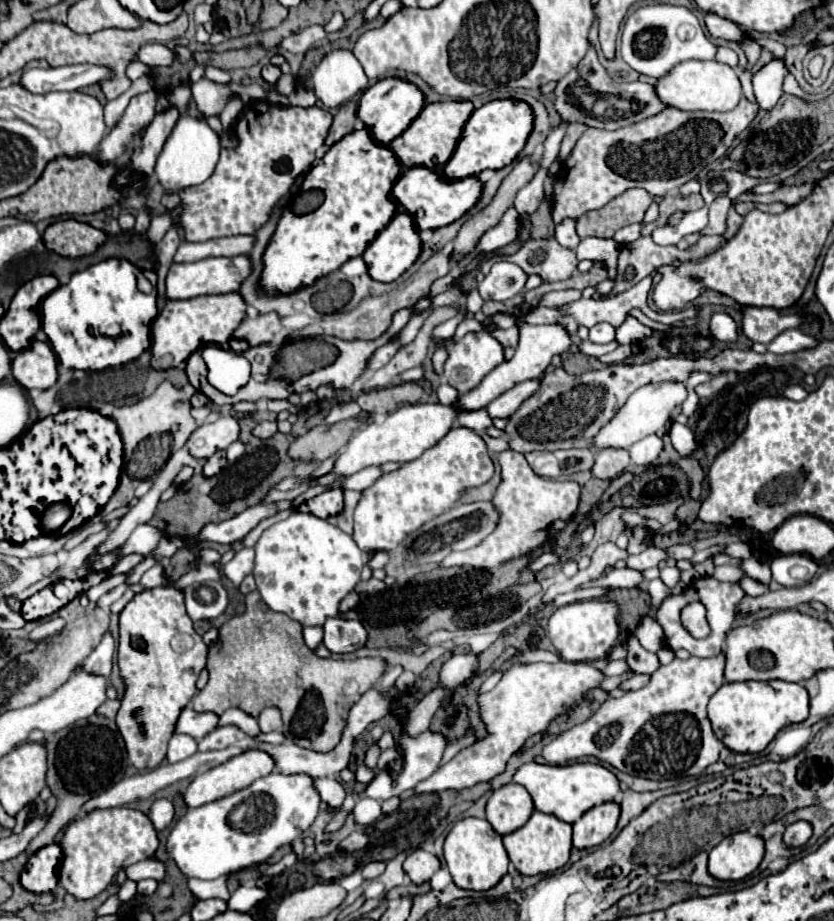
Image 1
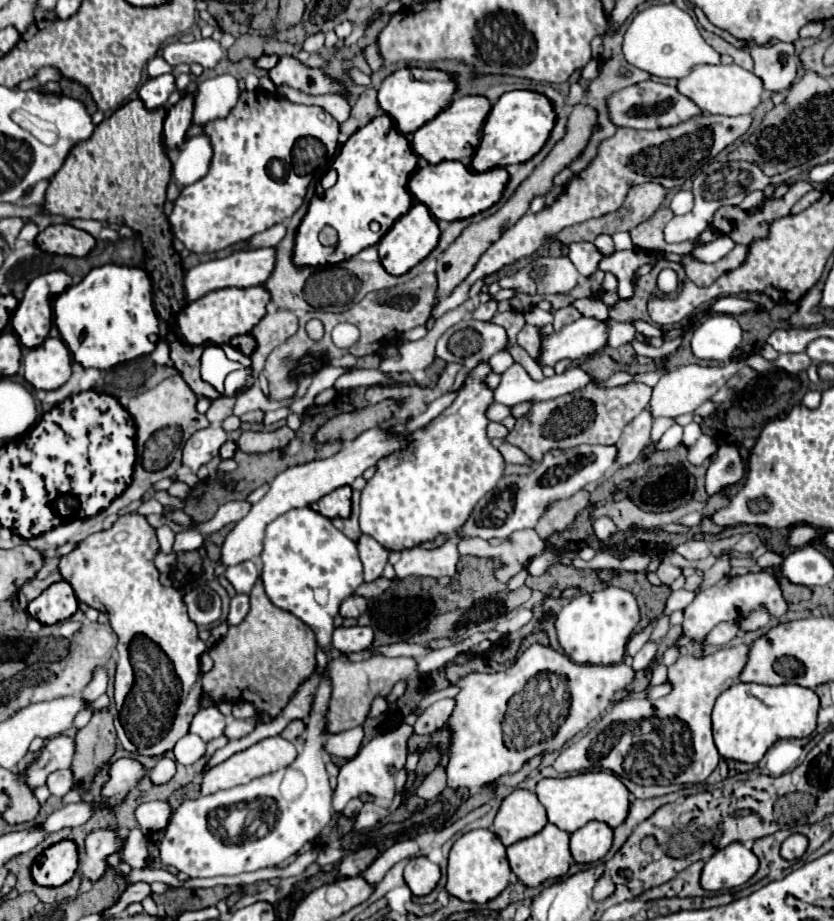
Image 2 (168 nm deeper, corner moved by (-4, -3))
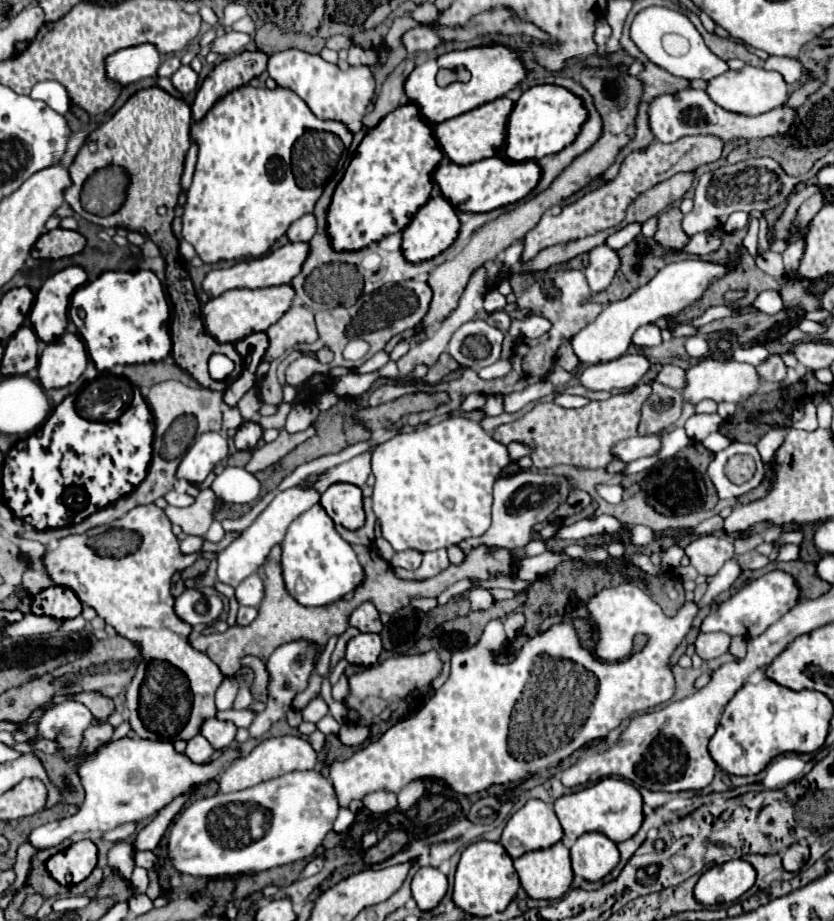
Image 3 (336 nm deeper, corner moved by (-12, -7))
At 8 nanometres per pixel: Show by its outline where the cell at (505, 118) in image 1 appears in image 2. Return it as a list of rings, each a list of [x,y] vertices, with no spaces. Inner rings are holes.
[[[514,90],[502,94],[484,122],[482,140],[476,148],[476,154],[472,156],[470,168],[474,172],[486,172],[492,168],[504,168],[510,164],[530,160],[544,146],[552,126],[554,126],[554,110],[546,96],[528,90]]]

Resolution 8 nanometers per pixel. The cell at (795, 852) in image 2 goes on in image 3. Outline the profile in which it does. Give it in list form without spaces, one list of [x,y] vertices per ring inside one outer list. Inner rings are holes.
[[[792,844],[788,850],[784,850],[782,854],[782,866],[788,872],[798,872],[806,862],[808,862],[808,846],[802,844]]]

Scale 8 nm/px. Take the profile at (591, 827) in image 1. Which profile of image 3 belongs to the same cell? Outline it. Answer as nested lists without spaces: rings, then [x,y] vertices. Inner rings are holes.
[[[588,832],[572,844],[570,858],[574,876],[580,876],[588,882],[598,882],[616,868],[620,852],[616,844],[604,834]]]

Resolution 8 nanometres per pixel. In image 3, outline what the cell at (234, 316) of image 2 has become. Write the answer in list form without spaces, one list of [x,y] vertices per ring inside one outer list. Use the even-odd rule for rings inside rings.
[[[268,286],[268,288],[234,288],[228,290],[216,298],[210,298],[202,310],[204,324],[210,336],[214,336],[218,342],[238,342],[246,338],[252,332],[264,332],[274,322],[278,322],[290,308],[294,300],[292,286]]]

